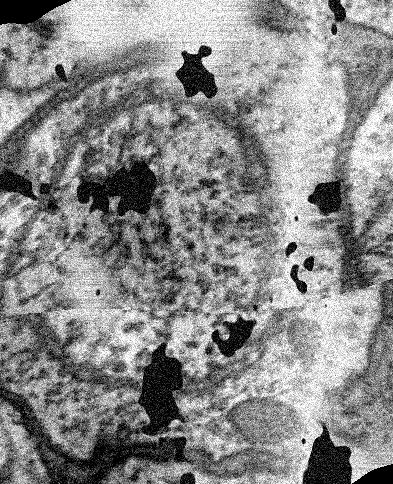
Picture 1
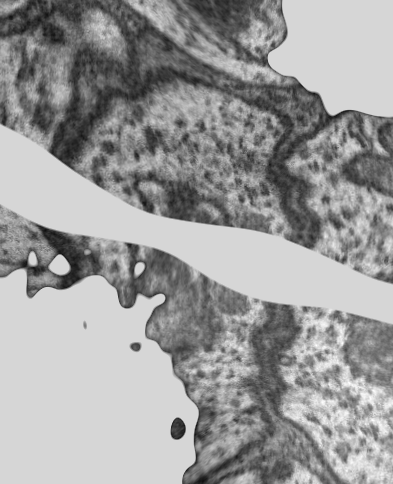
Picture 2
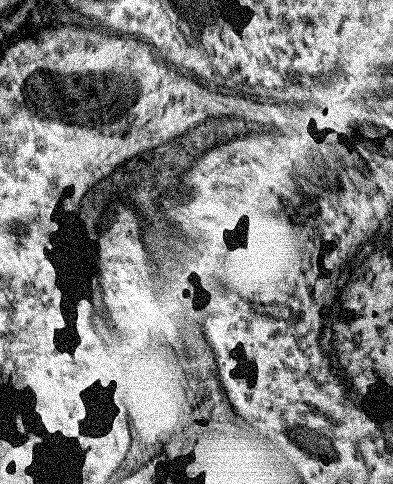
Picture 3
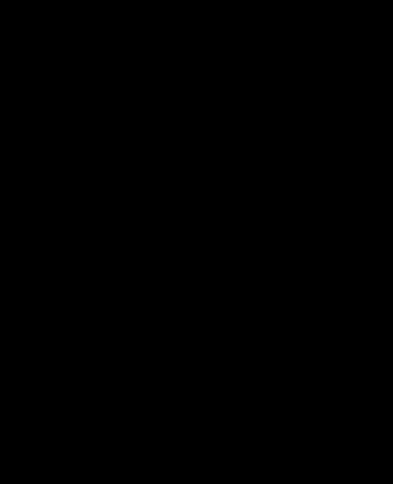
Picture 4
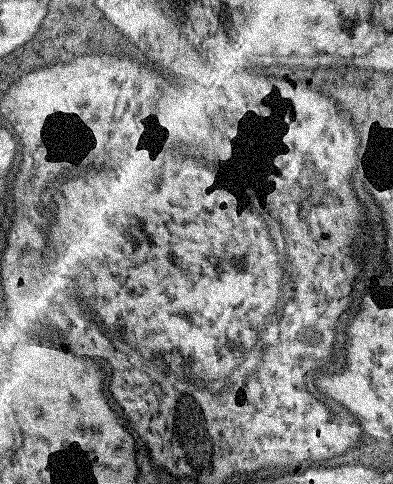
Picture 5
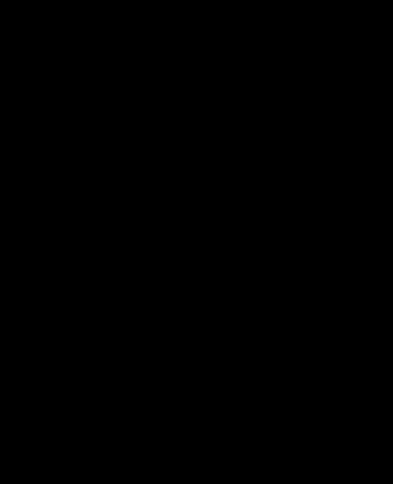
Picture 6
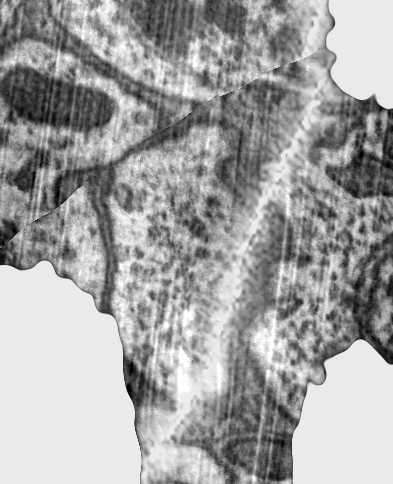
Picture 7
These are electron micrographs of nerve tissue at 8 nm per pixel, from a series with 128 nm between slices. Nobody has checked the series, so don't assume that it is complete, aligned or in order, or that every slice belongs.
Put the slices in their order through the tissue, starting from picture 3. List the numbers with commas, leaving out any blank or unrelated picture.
3, 7, 2, 5, 1

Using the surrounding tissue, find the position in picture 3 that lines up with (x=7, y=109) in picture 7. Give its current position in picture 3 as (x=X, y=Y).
(x=22, y=112)

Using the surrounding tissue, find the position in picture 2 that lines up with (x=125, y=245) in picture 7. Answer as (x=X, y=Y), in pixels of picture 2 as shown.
(x=113, y=277)

